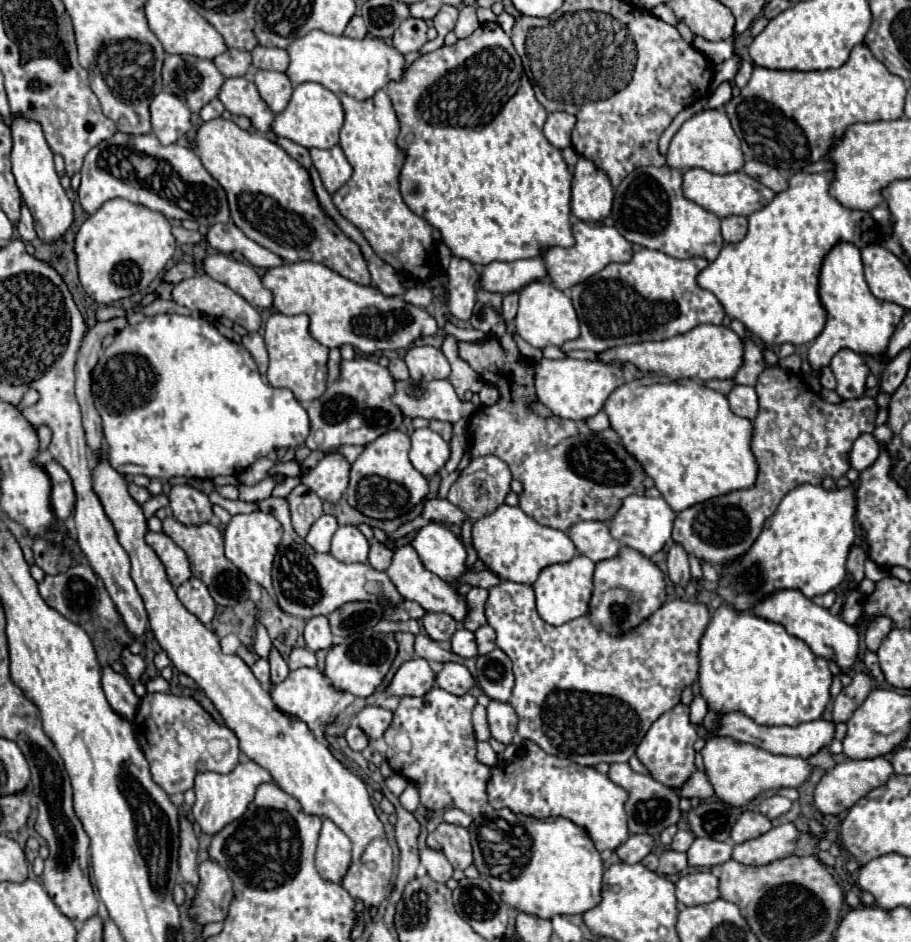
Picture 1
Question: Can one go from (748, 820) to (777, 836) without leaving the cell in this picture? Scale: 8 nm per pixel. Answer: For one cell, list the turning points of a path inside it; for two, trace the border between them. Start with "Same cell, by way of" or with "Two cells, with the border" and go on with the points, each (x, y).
Two cells, with the border (734, 845), (740, 845), (740, 843), (750, 839), (756, 839), (756, 837), (767, 833), (773, 827)

